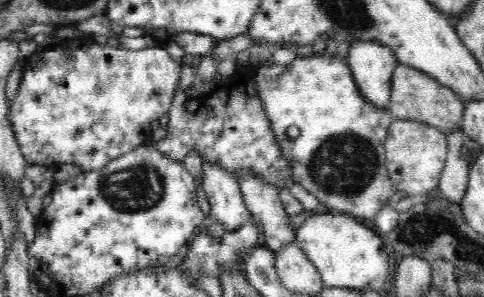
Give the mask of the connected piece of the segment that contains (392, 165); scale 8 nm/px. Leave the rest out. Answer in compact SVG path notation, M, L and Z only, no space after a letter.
M394 118L388 127L388 136L385 138L385 168L388 169L389 182L397 191L405 193L404 196L429 193L439 186L442 169L447 159L447 138L436 127L424 122L410 119Z

